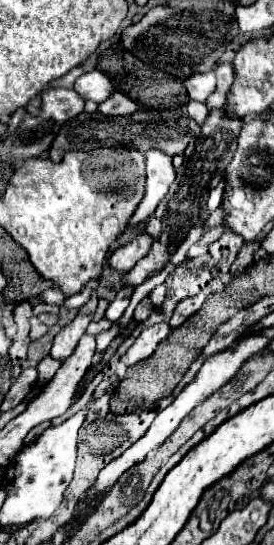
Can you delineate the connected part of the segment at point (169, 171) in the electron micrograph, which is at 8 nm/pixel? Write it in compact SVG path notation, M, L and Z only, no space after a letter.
M151 149L145 153L147 157L147 185L145 195L141 203L137 205L135 213L131 215L131 221L127 227L135 227L143 223L159 205L159 201L167 195L169 185L175 181L175 167L171 163L171 157L165 155L159 149Z

